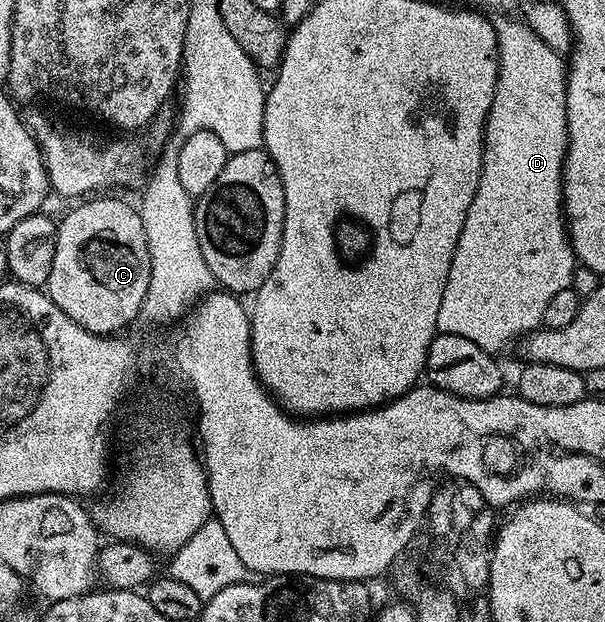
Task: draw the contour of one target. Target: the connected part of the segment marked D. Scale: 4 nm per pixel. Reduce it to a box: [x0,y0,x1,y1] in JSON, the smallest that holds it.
[436,17,578,353]

